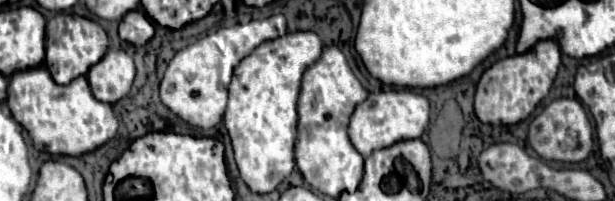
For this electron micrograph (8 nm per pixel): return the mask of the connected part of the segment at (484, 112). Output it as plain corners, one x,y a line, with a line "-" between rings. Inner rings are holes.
546,39
546,41
538,41
534,49
522,55
506,57
494,63
488,71
484,71
478,83
476,117
482,123
490,123
490,125
514,125
526,119
536,109
536,105
548,95
560,67
560,57
562,53
558,43

